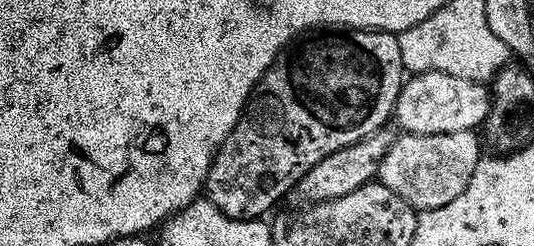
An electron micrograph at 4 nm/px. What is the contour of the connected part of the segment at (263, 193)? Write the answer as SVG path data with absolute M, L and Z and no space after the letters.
M389 31L319 35L322 35L319 39L291 45L279 55L255 87L241 121L234 126L233 133L223 139L214 156L204 191L218 210L232 220L261 220L269 216L279 206L277 203L297 183L299 186L324 157L332 157L332 153L340 153L340 149L348 149L372 137L395 118L404 84L398 35Z

